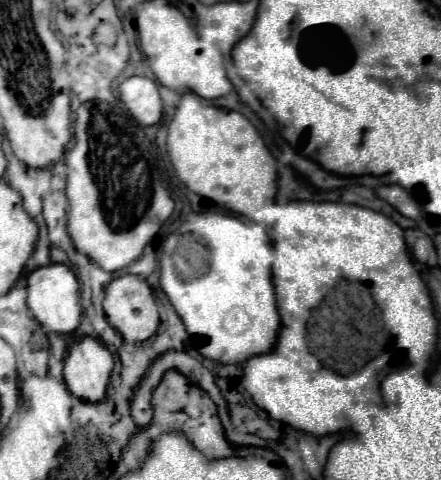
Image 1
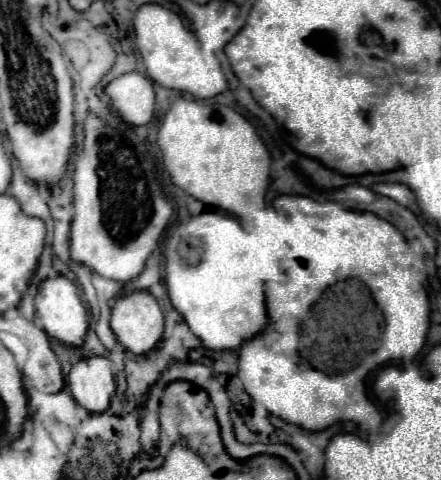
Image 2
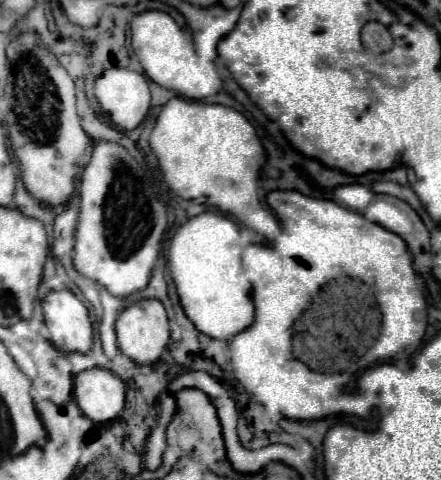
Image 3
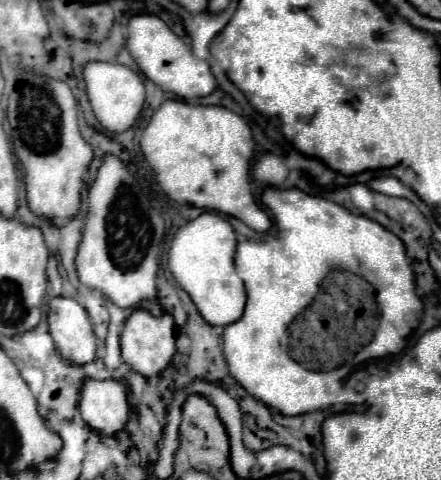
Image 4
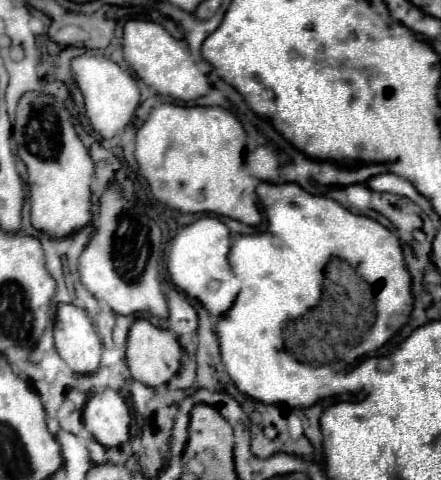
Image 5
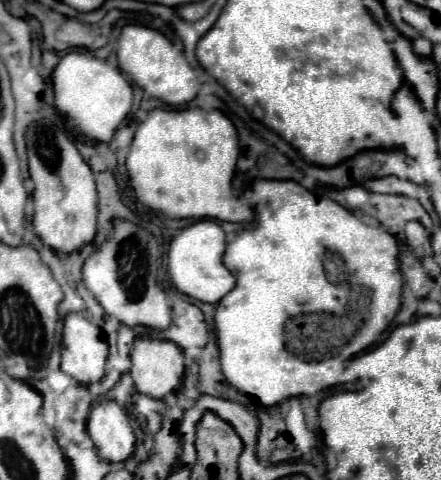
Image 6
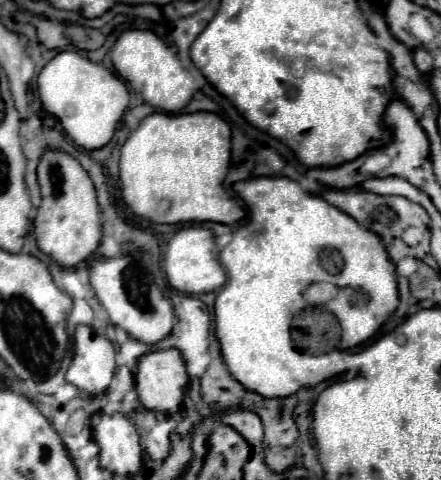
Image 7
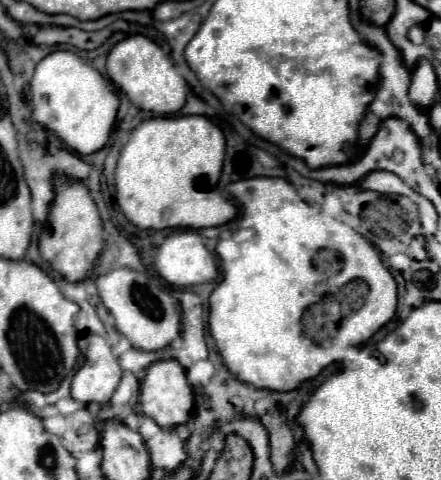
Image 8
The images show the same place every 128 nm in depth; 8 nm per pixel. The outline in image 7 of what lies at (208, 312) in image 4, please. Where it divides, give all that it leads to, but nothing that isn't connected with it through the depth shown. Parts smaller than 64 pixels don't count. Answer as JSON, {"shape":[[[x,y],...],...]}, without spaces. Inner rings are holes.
{"shape":[[[188,226],[178,230],[168,242],[168,250],[164,256],[164,270],[170,286],[184,294],[208,294],[226,284],[226,272],[214,252],[216,240],[214,232],[204,226]]]}

